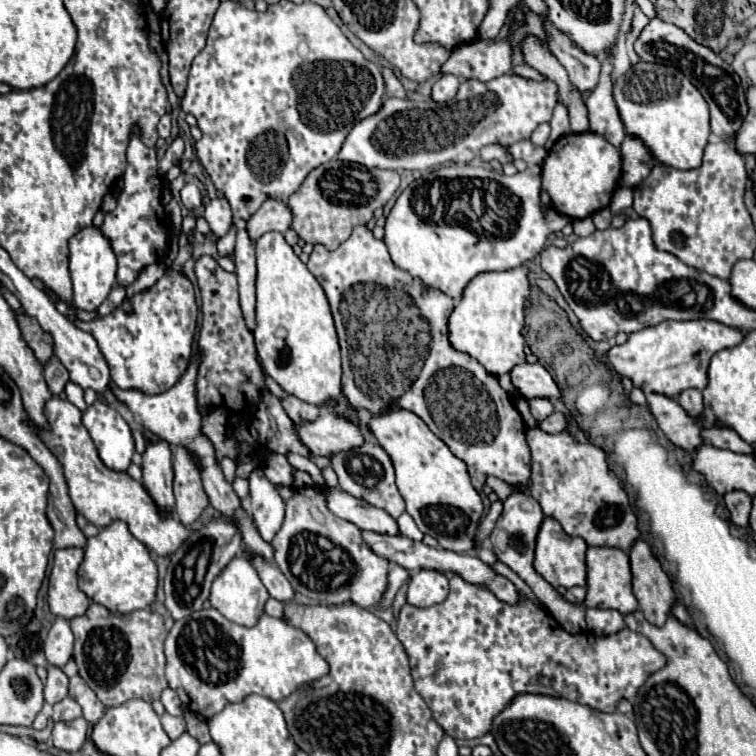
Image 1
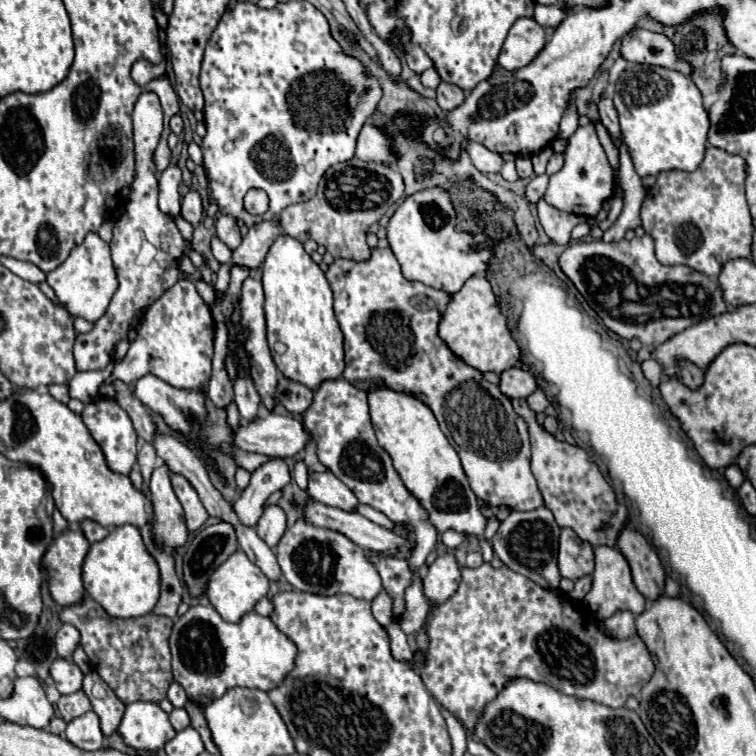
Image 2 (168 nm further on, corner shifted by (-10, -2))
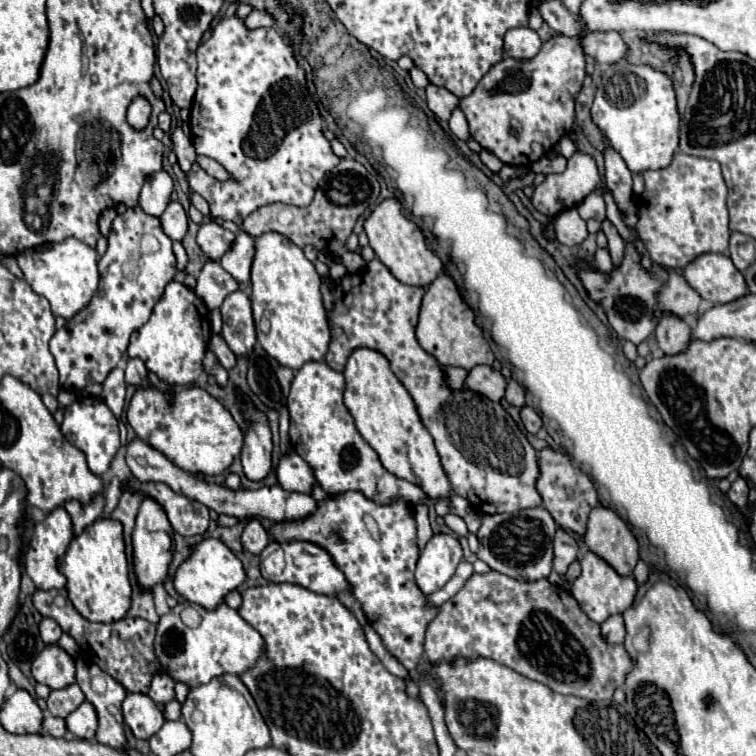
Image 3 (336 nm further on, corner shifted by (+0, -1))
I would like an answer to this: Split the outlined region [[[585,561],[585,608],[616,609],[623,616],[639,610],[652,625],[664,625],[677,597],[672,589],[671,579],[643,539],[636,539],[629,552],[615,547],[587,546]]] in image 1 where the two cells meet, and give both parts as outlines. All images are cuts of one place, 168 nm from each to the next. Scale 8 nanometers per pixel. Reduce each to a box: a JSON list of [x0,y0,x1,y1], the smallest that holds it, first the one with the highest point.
[[627,539,677,627],[585,546,639,616]]

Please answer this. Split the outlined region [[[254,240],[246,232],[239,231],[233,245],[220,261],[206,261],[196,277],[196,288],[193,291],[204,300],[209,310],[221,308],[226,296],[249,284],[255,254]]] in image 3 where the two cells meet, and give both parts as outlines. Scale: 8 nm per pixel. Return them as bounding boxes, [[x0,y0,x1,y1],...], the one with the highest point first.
[[219,231,255,285],[194,259,243,311]]

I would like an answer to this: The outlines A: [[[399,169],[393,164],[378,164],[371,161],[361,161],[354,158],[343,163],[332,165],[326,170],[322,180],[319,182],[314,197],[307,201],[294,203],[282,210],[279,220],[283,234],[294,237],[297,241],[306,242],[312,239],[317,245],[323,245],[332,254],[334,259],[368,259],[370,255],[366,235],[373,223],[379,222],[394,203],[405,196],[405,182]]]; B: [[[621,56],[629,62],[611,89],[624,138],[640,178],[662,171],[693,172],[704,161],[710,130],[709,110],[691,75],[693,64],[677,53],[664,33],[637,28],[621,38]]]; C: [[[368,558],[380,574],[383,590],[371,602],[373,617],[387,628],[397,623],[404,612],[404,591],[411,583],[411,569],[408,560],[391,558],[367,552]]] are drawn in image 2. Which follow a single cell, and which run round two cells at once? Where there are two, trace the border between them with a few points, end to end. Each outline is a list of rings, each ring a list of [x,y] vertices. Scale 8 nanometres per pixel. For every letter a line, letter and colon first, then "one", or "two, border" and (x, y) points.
A: one
B: two, border (629, 63), (666, 66), (690, 76)
C: two, border (383, 590), (392, 597), (392, 608), (397, 617)

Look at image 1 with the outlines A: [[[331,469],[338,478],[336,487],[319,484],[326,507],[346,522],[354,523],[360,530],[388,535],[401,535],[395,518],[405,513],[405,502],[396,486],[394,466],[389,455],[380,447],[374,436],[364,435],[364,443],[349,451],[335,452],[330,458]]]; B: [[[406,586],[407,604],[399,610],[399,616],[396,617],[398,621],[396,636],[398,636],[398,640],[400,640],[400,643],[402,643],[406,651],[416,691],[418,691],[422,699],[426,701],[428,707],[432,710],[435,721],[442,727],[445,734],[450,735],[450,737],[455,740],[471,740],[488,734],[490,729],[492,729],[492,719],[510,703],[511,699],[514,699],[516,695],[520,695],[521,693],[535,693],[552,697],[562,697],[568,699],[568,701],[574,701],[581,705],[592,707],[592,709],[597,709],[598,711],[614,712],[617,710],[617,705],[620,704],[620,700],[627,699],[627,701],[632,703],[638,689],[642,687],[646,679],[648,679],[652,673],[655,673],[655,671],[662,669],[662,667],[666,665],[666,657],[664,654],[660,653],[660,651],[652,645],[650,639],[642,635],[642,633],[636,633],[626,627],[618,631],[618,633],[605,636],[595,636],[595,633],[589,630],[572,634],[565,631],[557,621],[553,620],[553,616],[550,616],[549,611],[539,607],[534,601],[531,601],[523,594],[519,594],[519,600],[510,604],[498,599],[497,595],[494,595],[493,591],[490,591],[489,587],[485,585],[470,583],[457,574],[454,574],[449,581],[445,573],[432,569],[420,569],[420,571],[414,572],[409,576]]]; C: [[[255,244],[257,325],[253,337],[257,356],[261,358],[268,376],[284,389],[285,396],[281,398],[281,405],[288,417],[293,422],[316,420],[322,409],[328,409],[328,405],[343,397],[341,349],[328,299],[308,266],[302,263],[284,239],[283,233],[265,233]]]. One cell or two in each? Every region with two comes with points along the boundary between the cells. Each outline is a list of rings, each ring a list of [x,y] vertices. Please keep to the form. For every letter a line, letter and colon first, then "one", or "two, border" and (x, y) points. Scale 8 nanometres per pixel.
A: two, border (336, 486), (357, 498), (362, 498), (382, 508), (394, 518)
B: two, border (449, 581), (447, 595), (440, 602), (424, 607), (407, 604)
C: two, border (285, 394), (293, 394), (306, 402), (317, 405), (321, 409)

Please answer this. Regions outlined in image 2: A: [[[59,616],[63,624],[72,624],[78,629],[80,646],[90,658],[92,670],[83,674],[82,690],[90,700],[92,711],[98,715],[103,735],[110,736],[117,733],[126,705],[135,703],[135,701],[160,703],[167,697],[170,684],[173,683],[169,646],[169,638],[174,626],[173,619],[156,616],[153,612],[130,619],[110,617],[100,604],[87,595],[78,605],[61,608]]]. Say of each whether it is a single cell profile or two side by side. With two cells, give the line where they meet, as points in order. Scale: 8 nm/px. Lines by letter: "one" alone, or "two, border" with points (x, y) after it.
A: two, border (92, 670), (108, 687), (125, 705)

